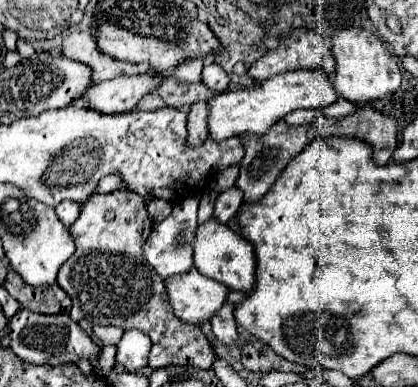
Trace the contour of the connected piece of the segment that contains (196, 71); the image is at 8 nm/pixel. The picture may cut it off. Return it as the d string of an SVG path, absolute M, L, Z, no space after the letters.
M195 58L195 60L187 60L187 62L179 64L173 70L173 76L185 84L199 84L201 82L201 70L203 70L203 60Z

